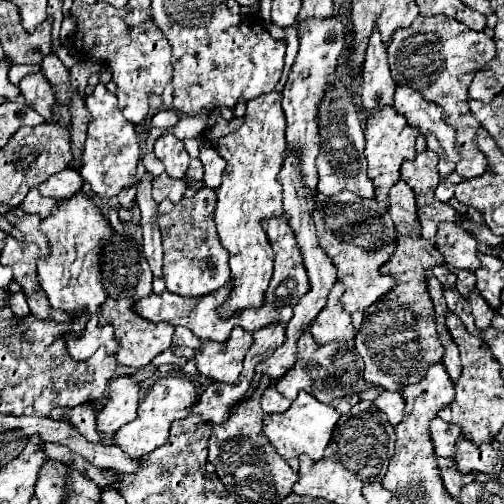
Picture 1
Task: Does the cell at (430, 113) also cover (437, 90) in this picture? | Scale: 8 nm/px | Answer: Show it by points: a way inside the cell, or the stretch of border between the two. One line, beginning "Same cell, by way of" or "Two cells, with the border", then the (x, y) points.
Two cells, with the border (397, 83), (415, 88), (426, 100), (434, 102), (436, 106), (443, 110), (442, 118), (444, 122), (455, 130), (455, 145), (460, 159)

